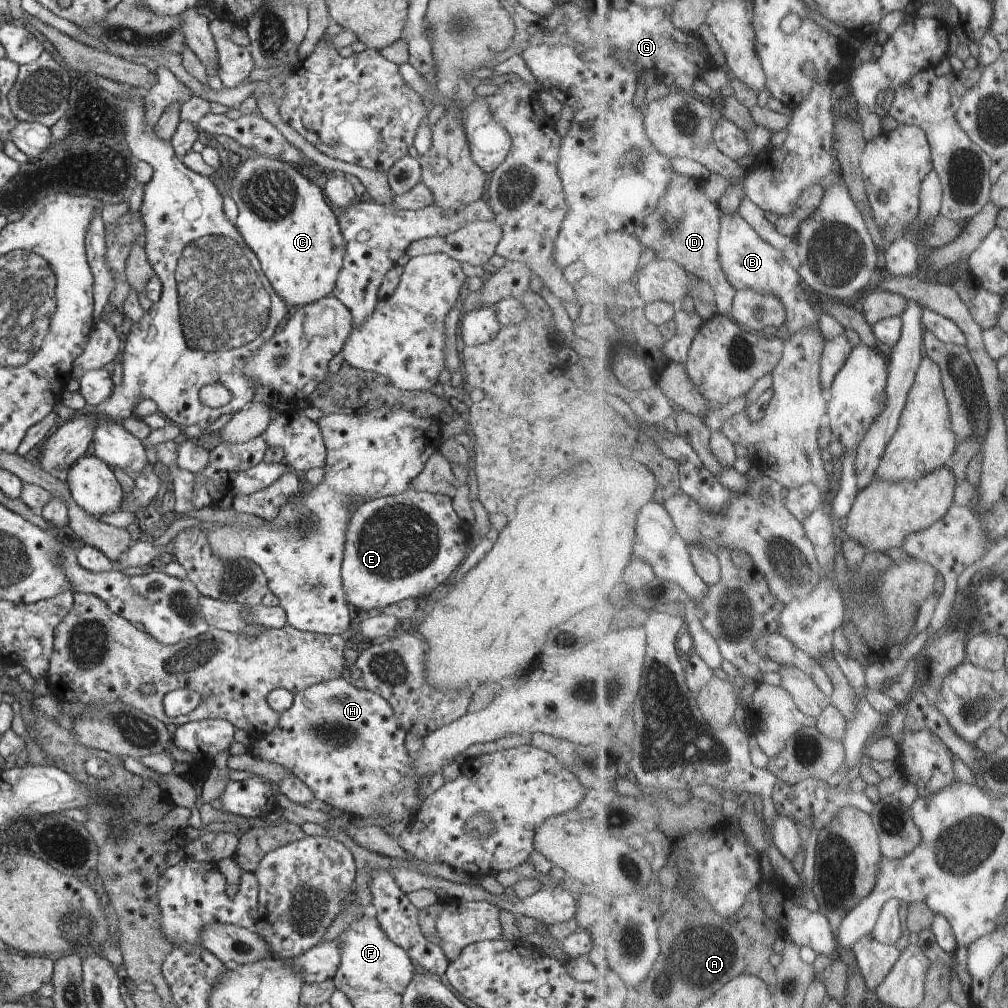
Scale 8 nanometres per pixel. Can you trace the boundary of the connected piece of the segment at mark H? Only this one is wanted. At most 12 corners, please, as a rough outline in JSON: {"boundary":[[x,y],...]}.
{"boundary":[[296,692],[249,754],[371,821],[423,804],[386,700]]}

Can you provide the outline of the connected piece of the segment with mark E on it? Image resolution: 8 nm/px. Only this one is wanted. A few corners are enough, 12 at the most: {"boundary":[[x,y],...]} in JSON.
{"boundary":[[445,495],[350,518],[341,580],[363,615],[438,592],[472,526]]}

